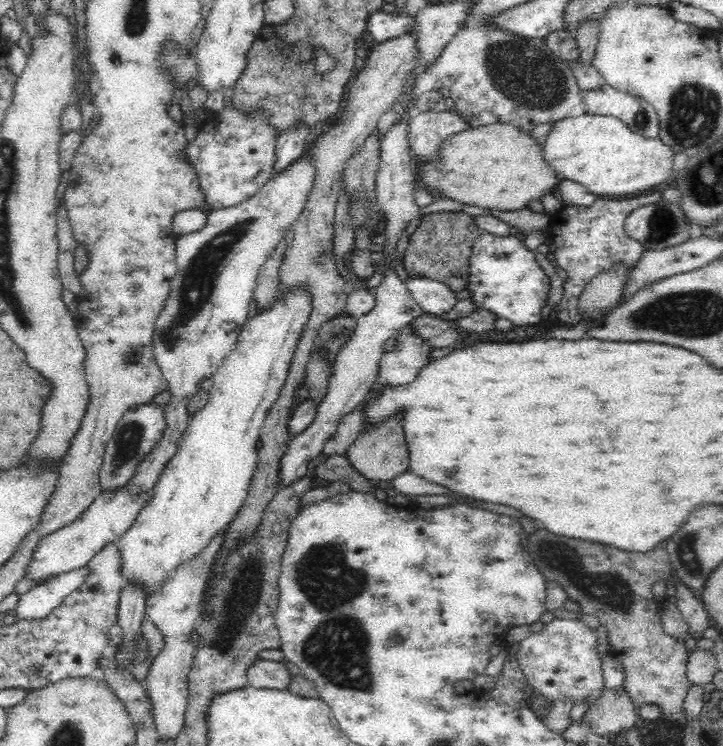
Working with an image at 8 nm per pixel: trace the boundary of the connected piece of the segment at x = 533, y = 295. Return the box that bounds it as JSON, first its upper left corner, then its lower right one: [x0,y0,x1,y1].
[467,233,550,326]

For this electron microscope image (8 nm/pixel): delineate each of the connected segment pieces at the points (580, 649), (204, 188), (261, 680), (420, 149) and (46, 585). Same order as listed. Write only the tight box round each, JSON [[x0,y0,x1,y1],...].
[[517,618,603,704],[186,101,279,210],[247,659,291,690],[407,110,468,162],[13,567,90,622]]

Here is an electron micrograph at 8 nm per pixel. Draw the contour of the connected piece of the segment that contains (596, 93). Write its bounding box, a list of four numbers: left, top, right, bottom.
[581,85,659,139]

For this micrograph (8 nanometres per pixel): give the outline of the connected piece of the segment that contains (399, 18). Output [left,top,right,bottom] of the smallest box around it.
[366,10,416,42]

